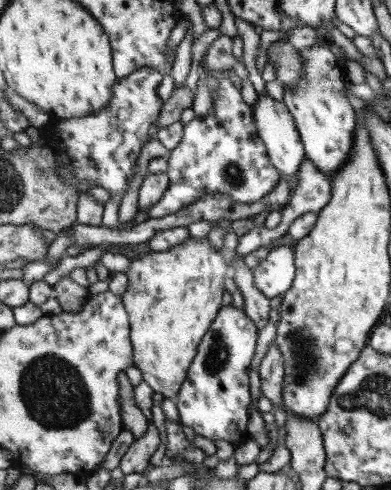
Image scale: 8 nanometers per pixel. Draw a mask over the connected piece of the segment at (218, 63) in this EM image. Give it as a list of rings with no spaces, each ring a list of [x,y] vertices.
[[[219,35],[208,46],[199,66],[212,71],[236,72],[242,80],[248,78],[249,74],[240,59],[234,57],[233,38]]]

